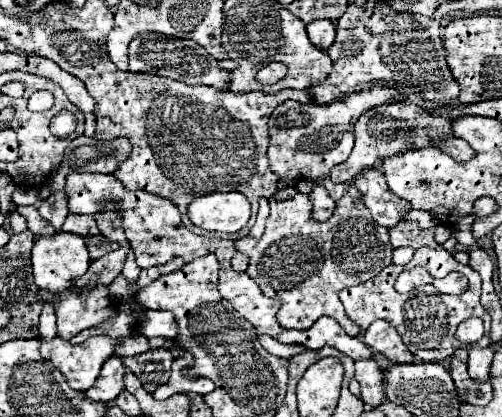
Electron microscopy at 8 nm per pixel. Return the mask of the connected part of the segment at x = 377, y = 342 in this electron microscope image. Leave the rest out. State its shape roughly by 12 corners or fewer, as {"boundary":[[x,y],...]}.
{"boundary":[[373,322],[363,342],[385,358],[413,364],[389,322]]}

